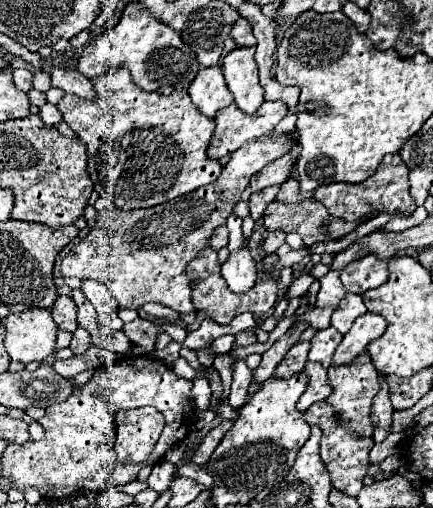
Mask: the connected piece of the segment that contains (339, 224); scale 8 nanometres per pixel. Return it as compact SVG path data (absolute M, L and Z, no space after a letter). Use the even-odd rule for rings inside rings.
M313 198L297 204L271 202L263 220L267 230L297 232L305 246L345 236L355 228L355 224L347 224L347 220L335 220L325 206Z

